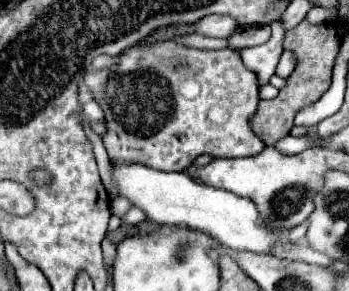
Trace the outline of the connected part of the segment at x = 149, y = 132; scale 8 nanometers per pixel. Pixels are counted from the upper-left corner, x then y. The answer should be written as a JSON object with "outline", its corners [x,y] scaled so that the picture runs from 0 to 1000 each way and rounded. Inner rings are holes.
{"outline":[[[501,137],[404,151],[347,179],[318,234],[244,247],[238,282],[261,309],[266,344],[301,385],[307,460],[295,467],[295,495],[324,557],[404,557],[444,584],[524,591],[576,529],[616,543],[685,543],[731,536],[759,509],[759,488],[719,447],[719,405],[742,357],[736,261],[696,220],[685,172],[559,172],[519,158]],[[501,199],[513,199],[524,227],[501,227]],[[559,261],[576,289],[576,323],[542,344],[513,316],[513,302],[536,268]]]}

